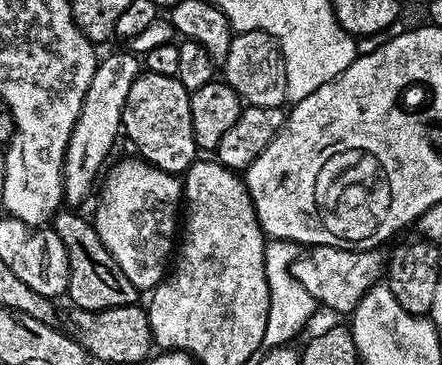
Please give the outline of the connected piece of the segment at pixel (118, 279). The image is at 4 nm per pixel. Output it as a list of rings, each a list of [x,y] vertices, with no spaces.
[[[60,211],[53,218],[55,234],[65,243],[71,259],[71,279],[67,284],[66,296],[71,297],[71,305],[76,309],[90,309],[92,313],[113,307],[136,304],[141,297],[140,290],[129,283],[129,275],[121,271],[113,255],[99,238],[99,232],[90,220],[78,217],[75,211]]]

